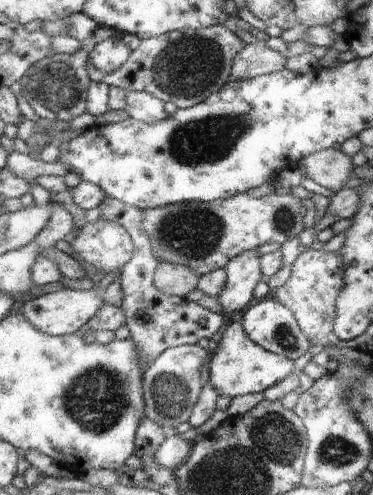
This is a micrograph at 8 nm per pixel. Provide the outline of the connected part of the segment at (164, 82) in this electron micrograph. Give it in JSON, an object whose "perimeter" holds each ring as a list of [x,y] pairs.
{"perimeter":[[[222,25],[186,29],[184,31],[173,31],[155,38],[142,39],[140,45],[135,50],[131,50],[128,60],[114,72],[98,72],[94,66],[90,66],[90,62],[88,62],[88,70],[90,70],[92,80],[102,82],[109,88],[119,87],[127,92],[148,92],[164,104],[170,102],[178,109],[186,109],[203,102],[214,92],[222,90],[224,84],[231,77],[232,60],[236,56],[236,52],[240,52],[244,46],[245,43],[234,32]]]}

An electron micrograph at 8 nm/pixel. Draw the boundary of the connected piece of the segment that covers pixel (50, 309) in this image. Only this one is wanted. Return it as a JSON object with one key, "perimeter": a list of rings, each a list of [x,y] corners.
{"perimeter":[[[102,274],[102,284],[99,281],[96,282],[94,288],[90,290],[72,290],[70,288],[63,288],[62,290],[56,290],[56,292],[50,292],[50,294],[44,294],[38,296],[38,298],[32,298],[24,304],[24,318],[40,332],[50,334],[50,336],[63,336],[70,335],[78,332],[80,328],[87,324],[91,318],[98,313],[98,310],[102,308],[102,294],[104,294],[104,288],[110,286],[114,276],[112,274]]]}

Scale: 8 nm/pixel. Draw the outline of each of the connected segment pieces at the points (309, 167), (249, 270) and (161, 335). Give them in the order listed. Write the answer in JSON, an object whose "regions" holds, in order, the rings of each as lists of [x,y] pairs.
{"regions":[[[[332,147],[312,152],[312,156],[302,158],[296,167],[306,179],[334,191],[348,182],[356,168],[352,157]]],[[[258,249],[250,250],[231,258],[225,267],[227,280],[224,289],[218,294],[218,304],[224,314],[244,312],[254,299],[253,290],[261,282],[260,257]]],[[[107,195],[97,207],[101,210],[102,218],[123,227],[133,243],[131,260],[121,268],[122,274],[119,276],[124,292],[121,308],[125,315],[125,324],[130,329],[130,337],[140,350],[140,358],[142,358],[140,366],[144,371],[154,358],[158,358],[168,348],[197,345],[202,338],[218,338],[227,323],[226,317],[203,308],[190,297],[182,299],[175,295],[162,294],[155,288],[155,269],[158,262],[152,254],[148,236],[140,230],[142,210]]]]}

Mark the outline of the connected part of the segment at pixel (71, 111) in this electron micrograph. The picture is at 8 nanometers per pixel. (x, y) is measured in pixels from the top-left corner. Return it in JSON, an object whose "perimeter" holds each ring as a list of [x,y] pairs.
{"perimeter":[[[80,48],[74,54],[52,53],[52,56],[46,56],[28,68],[20,80],[21,93],[37,116],[51,121],[71,122],[87,111],[87,89],[91,82],[86,68],[88,59],[88,50]]]}

